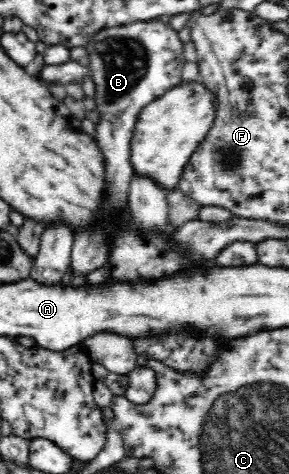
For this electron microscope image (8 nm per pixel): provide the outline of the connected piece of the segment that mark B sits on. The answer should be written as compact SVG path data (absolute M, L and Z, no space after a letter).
M152 19L151 21L138 21L134 24L126 25L125 27L113 27L113 28L104 28L99 32L96 32L95 35L92 36L92 39L84 46L89 53L90 64L89 67L93 72L93 83L95 83L95 91L94 101L96 102L95 110L100 114L100 121L96 124L96 135L94 138L97 141L99 150L101 151L101 156L103 161L105 161L105 184L102 185L101 192L101 200L98 202L103 202L103 206L105 206L105 212L97 212L99 208L95 209L93 212L92 220L87 225L82 225L74 234L74 243L71 251L71 264L70 268L72 269L73 277L80 275L87 275L88 273L96 270L97 268L101 268L105 266L105 262L109 260L110 252L112 248L115 246L109 246L109 244L115 244L116 234L120 233L121 222L125 220L124 212L125 209L128 208L129 199L128 194L130 191L130 184L134 178L133 167L130 166L129 162L129 142L131 142L131 136L133 136L133 128L137 119L139 118L140 112L147 106L149 103L152 103L153 100L159 98L161 95L165 94L165 92L169 92L176 88L177 86L182 85L182 75L183 66L187 63L183 58L183 46L184 43L179 39L178 31L171 28L169 24L165 24L163 21L158 19Z

